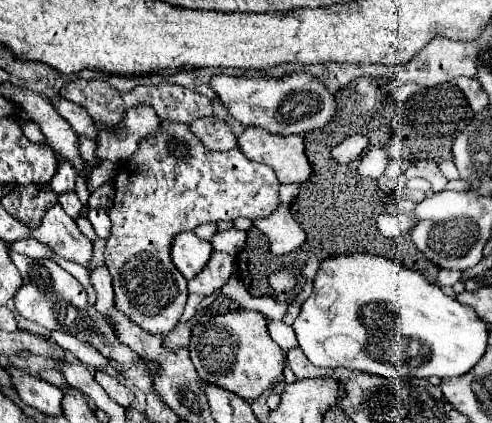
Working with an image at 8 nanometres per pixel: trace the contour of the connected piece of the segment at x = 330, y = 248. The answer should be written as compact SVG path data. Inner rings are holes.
M318 64L318 66L304 66L310 76L324 80L326 86L342 86L334 98L338 102L338 114L330 124L326 124L322 130L312 130L304 134L306 142L306 154L310 162L314 164L312 178L300 186L300 194L292 204L292 216L302 224L306 230L306 236L312 238L312 252L318 254L318 258L330 258L342 252L374 252L384 254L392 258L398 264L404 264L406 268L420 270L430 282L436 282L438 268L426 260L418 248L414 248L414 242L410 240L410 230L406 230L402 236L390 238L380 234L376 226L376 218L380 214L402 214L402 206L396 200L390 198L362 198L368 194L368 190L362 190L362 178L346 178L346 166L338 164L330 150L342 142L344 138L352 134L362 134L362 66L352 64Z

